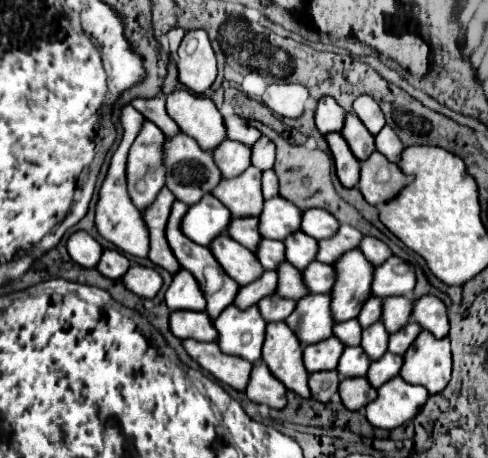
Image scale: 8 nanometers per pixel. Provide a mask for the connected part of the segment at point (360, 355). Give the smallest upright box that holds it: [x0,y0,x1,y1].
[336,346,370,378]

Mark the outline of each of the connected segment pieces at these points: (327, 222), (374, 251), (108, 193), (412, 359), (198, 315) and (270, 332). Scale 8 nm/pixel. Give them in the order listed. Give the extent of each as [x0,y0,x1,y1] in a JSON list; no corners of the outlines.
[[300,208,340,240],[358,236,392,266],[94,104,148,258],[400,330,452,394],[168,310,216,342],[262,322,310,398]]

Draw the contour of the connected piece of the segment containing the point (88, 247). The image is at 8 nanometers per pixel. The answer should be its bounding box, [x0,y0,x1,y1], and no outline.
[66,232,102,268]

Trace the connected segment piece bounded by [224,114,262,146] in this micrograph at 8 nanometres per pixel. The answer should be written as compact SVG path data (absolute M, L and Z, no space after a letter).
M236 114L224 116L224 128L228 132L228 140L236 140L246 146L252 146L262 136L256 128L248 126L248 122L240 120L240 116L236 116Z

